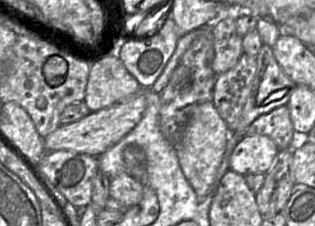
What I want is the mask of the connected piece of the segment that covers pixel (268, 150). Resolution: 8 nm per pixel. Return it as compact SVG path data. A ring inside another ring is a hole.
M246 134L234 147L229 168L243 176L266 174L273 166L278 151L278 146L270 137Z

